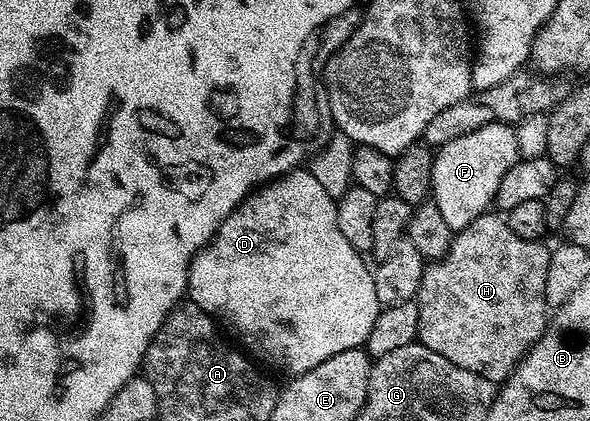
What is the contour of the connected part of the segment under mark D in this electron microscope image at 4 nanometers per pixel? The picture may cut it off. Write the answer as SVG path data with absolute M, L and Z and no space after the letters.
M296 167L290 173L284 173L282 177L277 177L274 181L258 186L224 219L207 246L199 250L195 254L195 258L191 260L186 291L190 304L201 307L220 322L228 321L243 336L242 348L252 358L258 359L260 362L268 361L269 364L284 369L287 375L304 373L317 367L317 363L325 363L325 359L329 359L333 355L341 355L341 351L366 346L369 331L373 331L373 323L377 323L377 315L381 306L377 299L375 274L369 265L367 269L366 263L363 262L366 261L364 254L349 247L349 239L345 239L345 235L341 235L341 227L337 227L336 204L336 198L331 197L329 191L325 191L325 187L321 187L321 183L317 183L317 179L313 179L310 168Z

